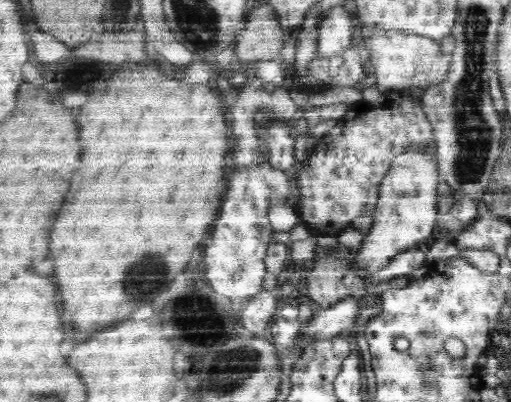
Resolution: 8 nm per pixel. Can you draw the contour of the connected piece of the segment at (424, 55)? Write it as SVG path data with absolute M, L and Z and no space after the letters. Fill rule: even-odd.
M402 31L373 32L368 40L371 73L376 73L377 87L386 89L430 90L445 84L451 76L452 53L444 51L440 39Z

